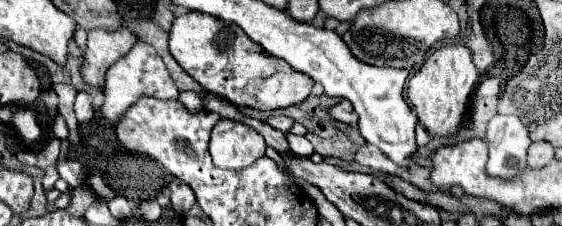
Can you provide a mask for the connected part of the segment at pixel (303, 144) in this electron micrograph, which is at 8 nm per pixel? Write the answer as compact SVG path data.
M286 134L286 140L288 140L288 144L290 144L290 150L294 150L298 156L312 156L312 154L314 154L312 144L310 144L304 136Z

